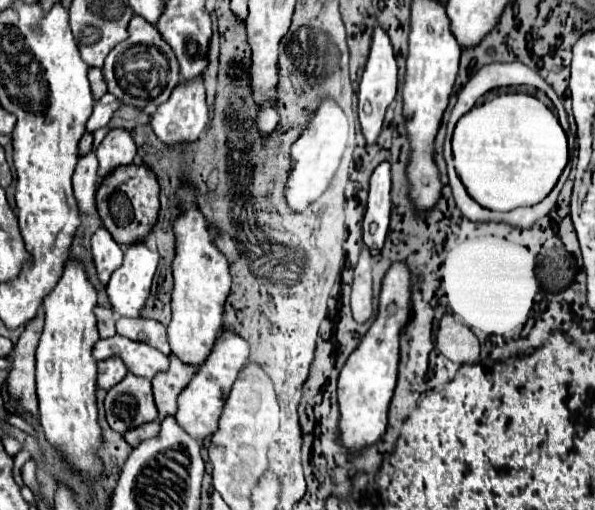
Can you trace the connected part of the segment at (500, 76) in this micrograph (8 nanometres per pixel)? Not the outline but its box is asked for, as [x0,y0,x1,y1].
[451,62,575,144]

